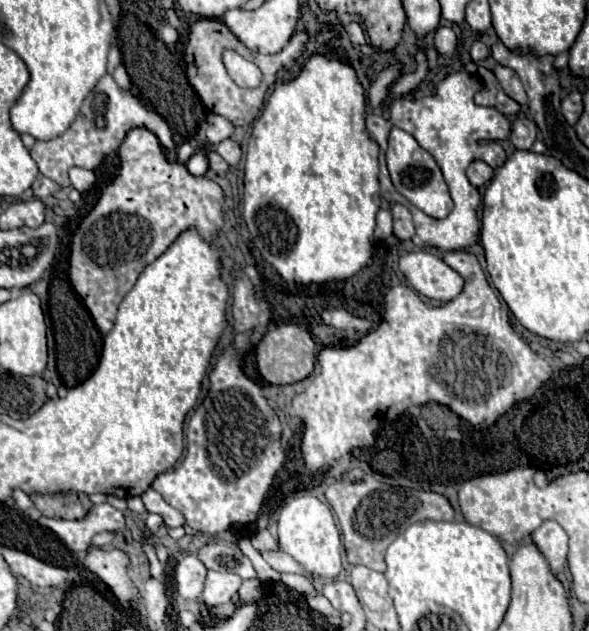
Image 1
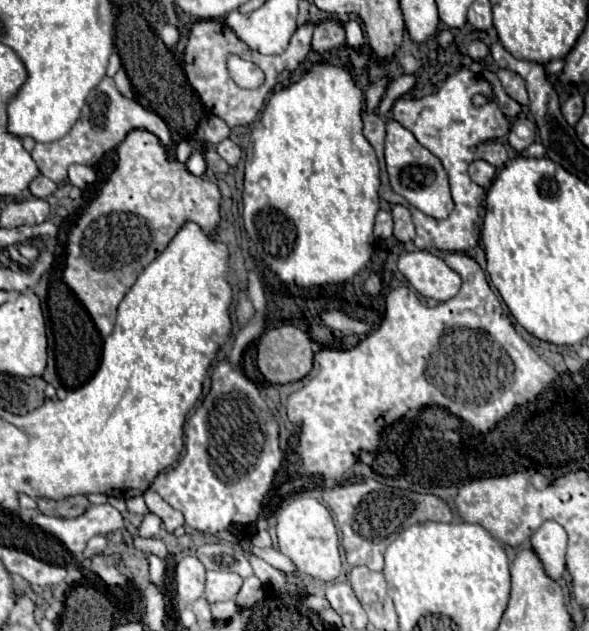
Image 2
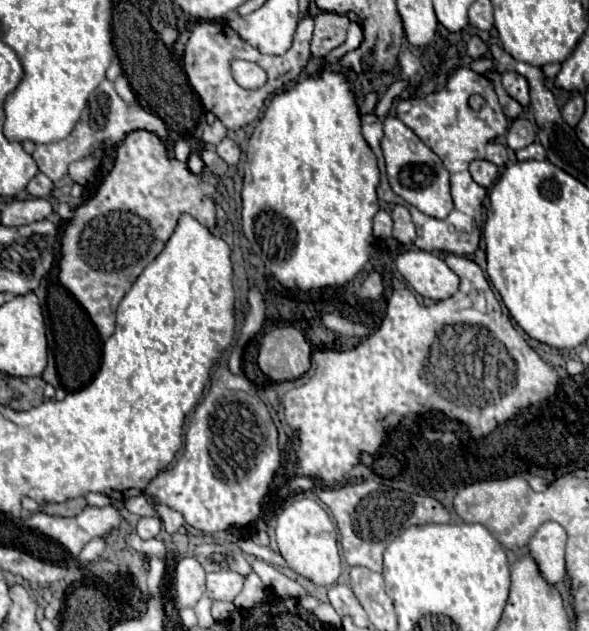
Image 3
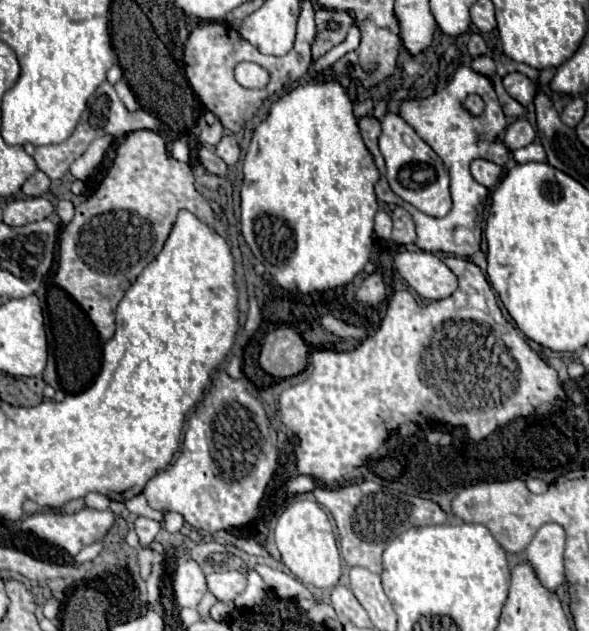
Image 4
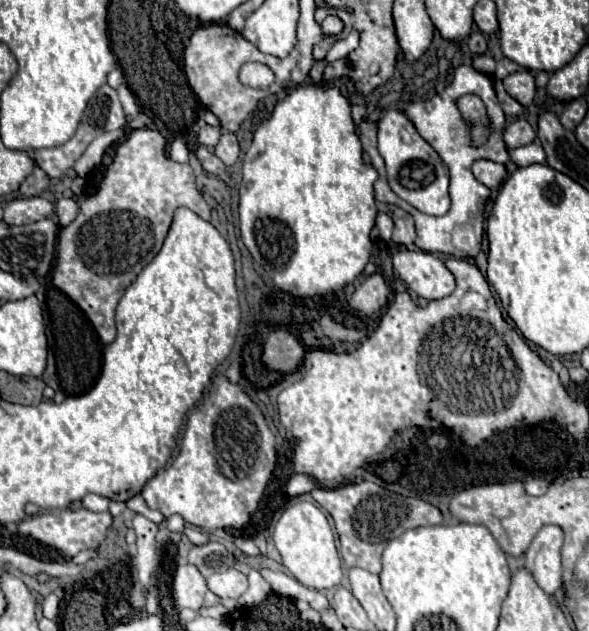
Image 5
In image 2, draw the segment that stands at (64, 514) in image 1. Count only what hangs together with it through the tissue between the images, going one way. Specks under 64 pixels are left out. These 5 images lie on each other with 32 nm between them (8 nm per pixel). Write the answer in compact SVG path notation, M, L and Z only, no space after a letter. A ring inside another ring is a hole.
M70 496L64 500L38 500L38 510L46 516L76 518L90 506L86 496Z

